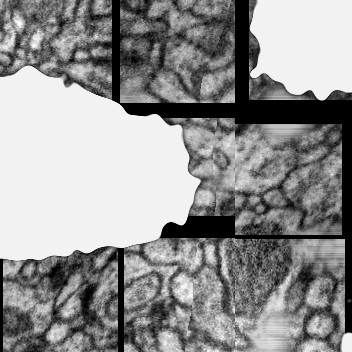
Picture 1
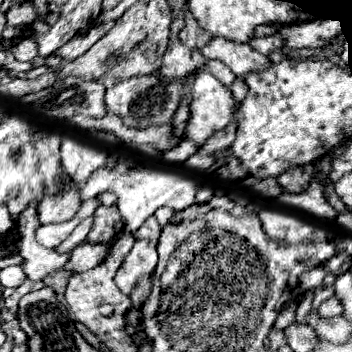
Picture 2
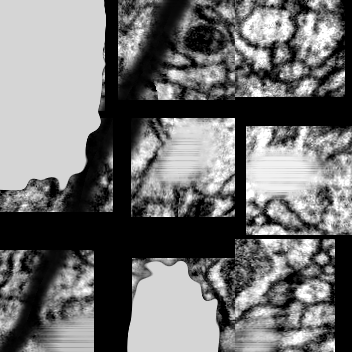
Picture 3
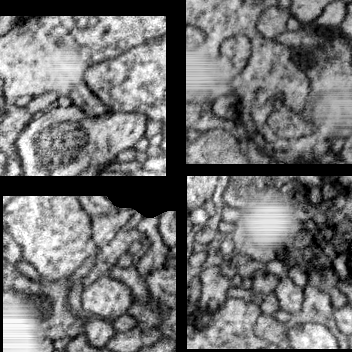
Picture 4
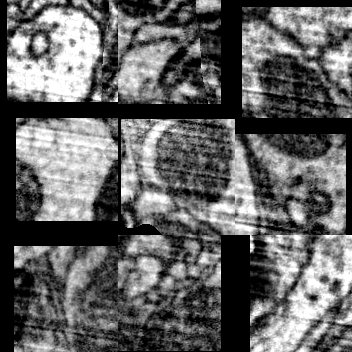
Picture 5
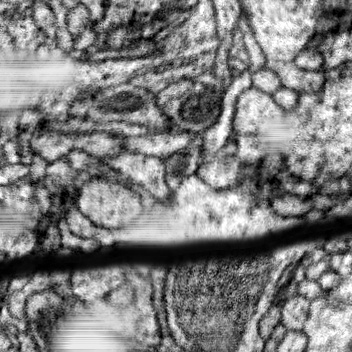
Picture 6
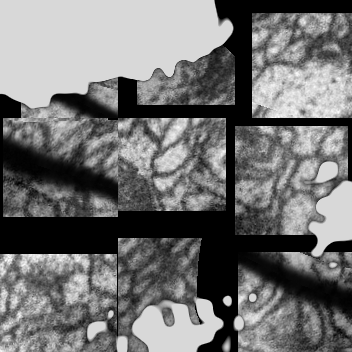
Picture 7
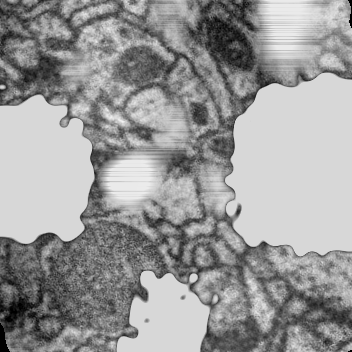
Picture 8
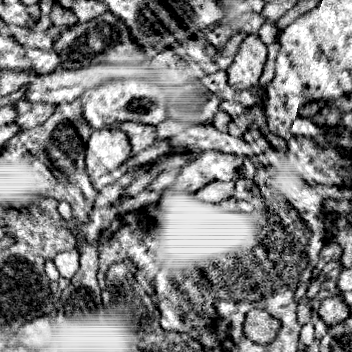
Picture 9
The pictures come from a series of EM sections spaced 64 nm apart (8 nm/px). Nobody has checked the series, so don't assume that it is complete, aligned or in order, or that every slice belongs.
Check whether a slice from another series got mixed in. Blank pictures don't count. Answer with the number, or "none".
5

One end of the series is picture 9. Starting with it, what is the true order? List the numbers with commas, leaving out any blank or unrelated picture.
9, 8, 2, 6, 7, 1, 3, 4

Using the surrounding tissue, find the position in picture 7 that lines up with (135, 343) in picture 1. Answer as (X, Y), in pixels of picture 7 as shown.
(263, 346)

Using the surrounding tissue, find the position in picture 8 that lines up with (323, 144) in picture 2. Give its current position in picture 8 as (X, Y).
(331, 297)

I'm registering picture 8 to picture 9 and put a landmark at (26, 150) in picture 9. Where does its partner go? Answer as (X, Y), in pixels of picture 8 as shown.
(109, 35)

